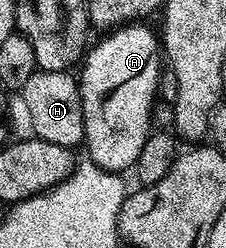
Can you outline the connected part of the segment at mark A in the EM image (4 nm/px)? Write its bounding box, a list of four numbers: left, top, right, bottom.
[78,24,161,172]

